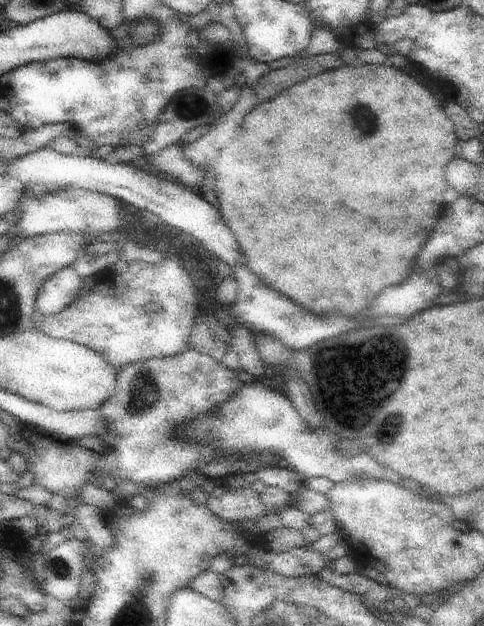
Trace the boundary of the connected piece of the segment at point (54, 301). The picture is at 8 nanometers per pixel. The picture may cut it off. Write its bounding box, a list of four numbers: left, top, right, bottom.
[37,267,83,315]

